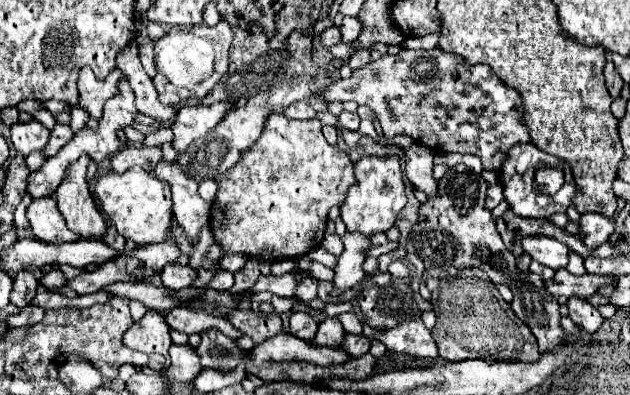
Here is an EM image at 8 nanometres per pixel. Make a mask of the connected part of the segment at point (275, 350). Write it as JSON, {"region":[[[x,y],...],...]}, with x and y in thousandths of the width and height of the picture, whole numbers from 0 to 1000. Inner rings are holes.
{"region":[[[443,843],[421,868],[402,878],[398,904],[411,914],[459,914],[459,909],[475,909],[475,914],[494,914],[503,924],[525,924],[525,919],[544,919],[554,904],[541,884],[522,884],[522,878],[500,878],[490,873],[487,863],[459,848],[459,843]]]}

